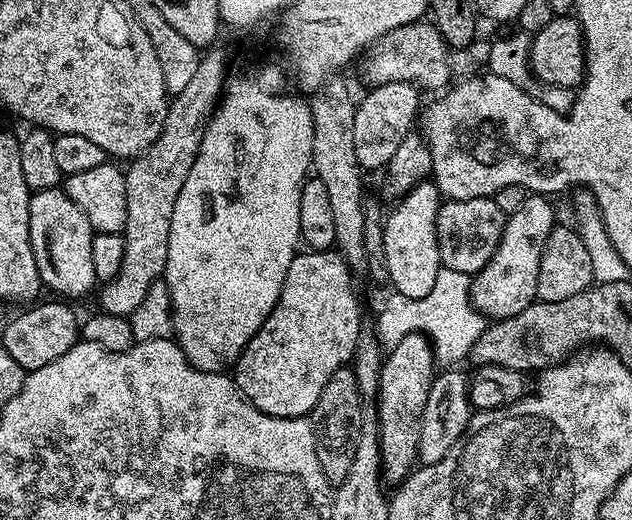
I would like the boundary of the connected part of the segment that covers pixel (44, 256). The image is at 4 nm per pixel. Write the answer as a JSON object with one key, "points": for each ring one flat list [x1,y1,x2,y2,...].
{"points":[[48,188,31,193,28,232,38,275,42,277,43,287,47,291,55,290,58,293,55,295,74,300,70,298,78,298,95,289,98,277,92,268,92,240,96,232,88,224,88,216,84,216,84,212,72,204,65,189]]}

